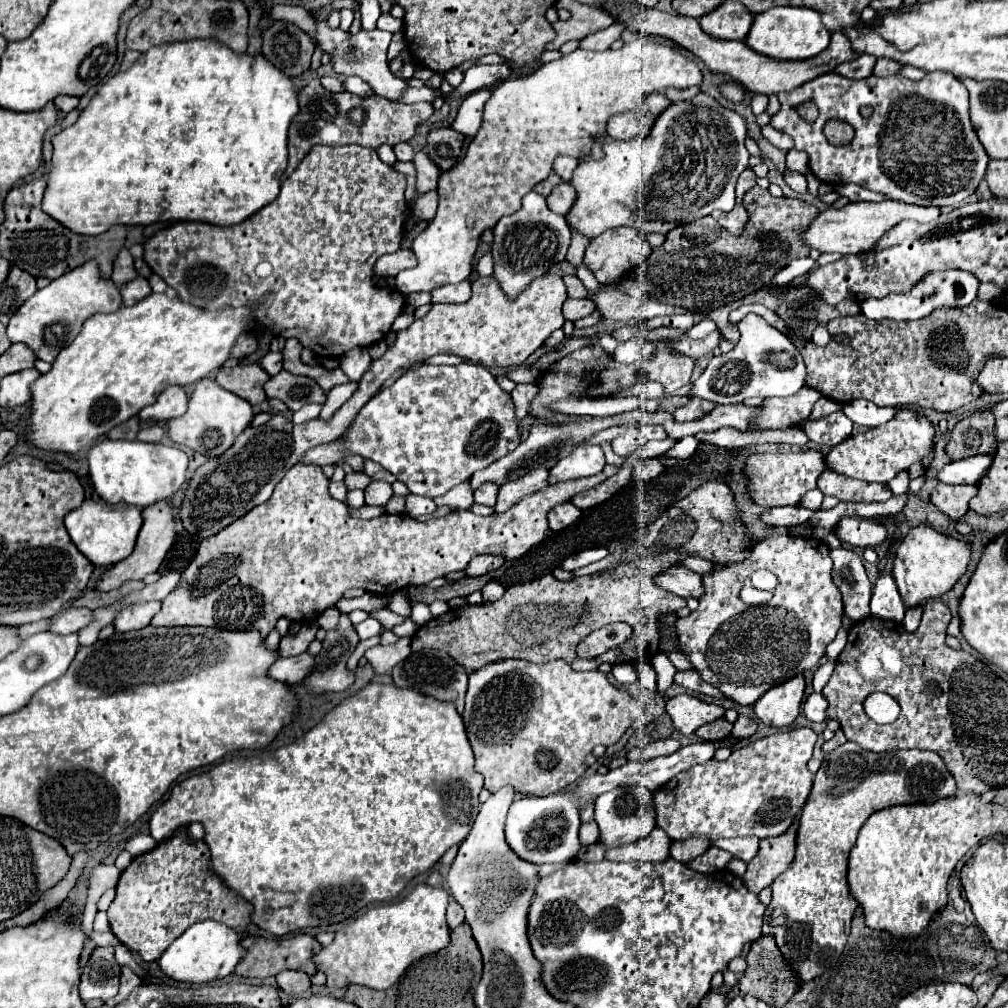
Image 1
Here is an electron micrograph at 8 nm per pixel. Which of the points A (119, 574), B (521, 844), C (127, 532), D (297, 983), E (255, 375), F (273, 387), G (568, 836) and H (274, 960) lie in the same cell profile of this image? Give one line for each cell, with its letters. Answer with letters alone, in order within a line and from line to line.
A
B G
C
D
E
F
H

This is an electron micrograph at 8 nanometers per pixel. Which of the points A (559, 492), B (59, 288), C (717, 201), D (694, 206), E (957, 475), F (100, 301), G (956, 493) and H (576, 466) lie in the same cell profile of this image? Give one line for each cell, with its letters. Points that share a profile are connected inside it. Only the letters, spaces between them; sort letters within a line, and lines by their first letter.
A
B F
C D
E
G
H

